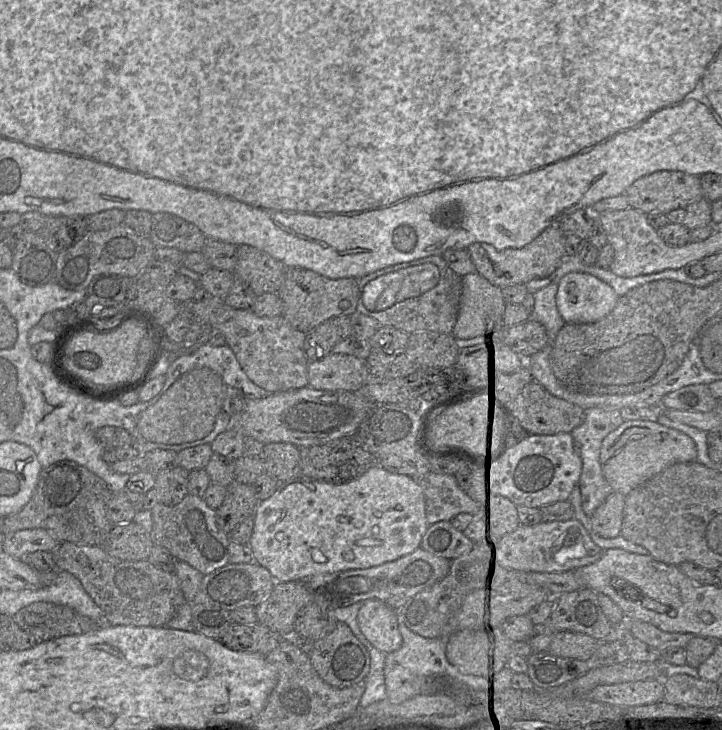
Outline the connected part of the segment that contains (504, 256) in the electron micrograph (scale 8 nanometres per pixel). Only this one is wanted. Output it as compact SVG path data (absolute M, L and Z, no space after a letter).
M551 225L520 248L498 250L490 244L473 243L466 249L475 266L475 272L491 284L504 288L514 284L525 284L532 279L544 278L552 274L566 257L563 234L564 232L557 225Z

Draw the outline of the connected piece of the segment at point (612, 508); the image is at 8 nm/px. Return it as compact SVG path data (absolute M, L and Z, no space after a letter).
M612 492L590 516L591 527L603 538L621 536L622 511L626 496Z

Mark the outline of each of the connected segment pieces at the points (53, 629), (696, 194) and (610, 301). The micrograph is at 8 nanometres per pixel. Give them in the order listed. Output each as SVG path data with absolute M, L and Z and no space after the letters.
M52 602L31 603L21 608L12 617L22 630L32 634L38 641L46 641L69 635L86 634L100 626L94 620L78 613L73 608Z
M656 171L637 179L624 192L629 207L648 213L667 214L703 197L700 176L681 171Z
M569 272L557 285L556 305L565 323L598 321L614 309L619 298L610 285L585 272Z

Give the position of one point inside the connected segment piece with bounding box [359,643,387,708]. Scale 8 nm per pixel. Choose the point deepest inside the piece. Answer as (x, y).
(374, 684)

